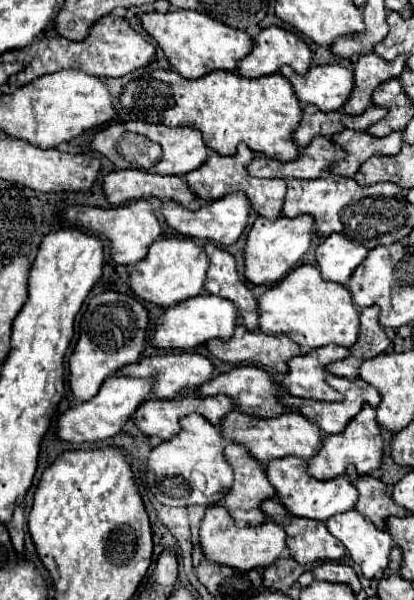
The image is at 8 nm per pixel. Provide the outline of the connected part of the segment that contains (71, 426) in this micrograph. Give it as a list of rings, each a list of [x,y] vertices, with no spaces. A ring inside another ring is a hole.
[[[125,375],[107,377],[107,381],[103,381],[99,393],[93,399],[67,409],[59,417],[55,437],[59,441],[67,441],[67,443],[95,443],[95,441],[113,437],[121,431],[123,423],[145,401],[145,397],[149,397],[149,393],[151,393],[151,381],[133,379],[133,377],[125,377]]]

